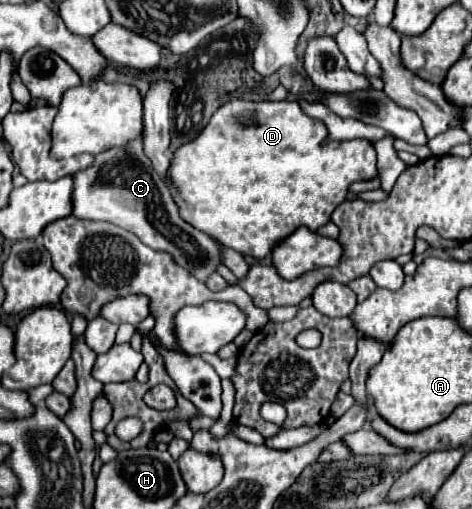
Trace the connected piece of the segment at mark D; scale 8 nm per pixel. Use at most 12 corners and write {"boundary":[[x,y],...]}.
{"boundary":[[230,100],[182,144],[180,218],[266,258],[318,230],[368,140],[298,102]]}

